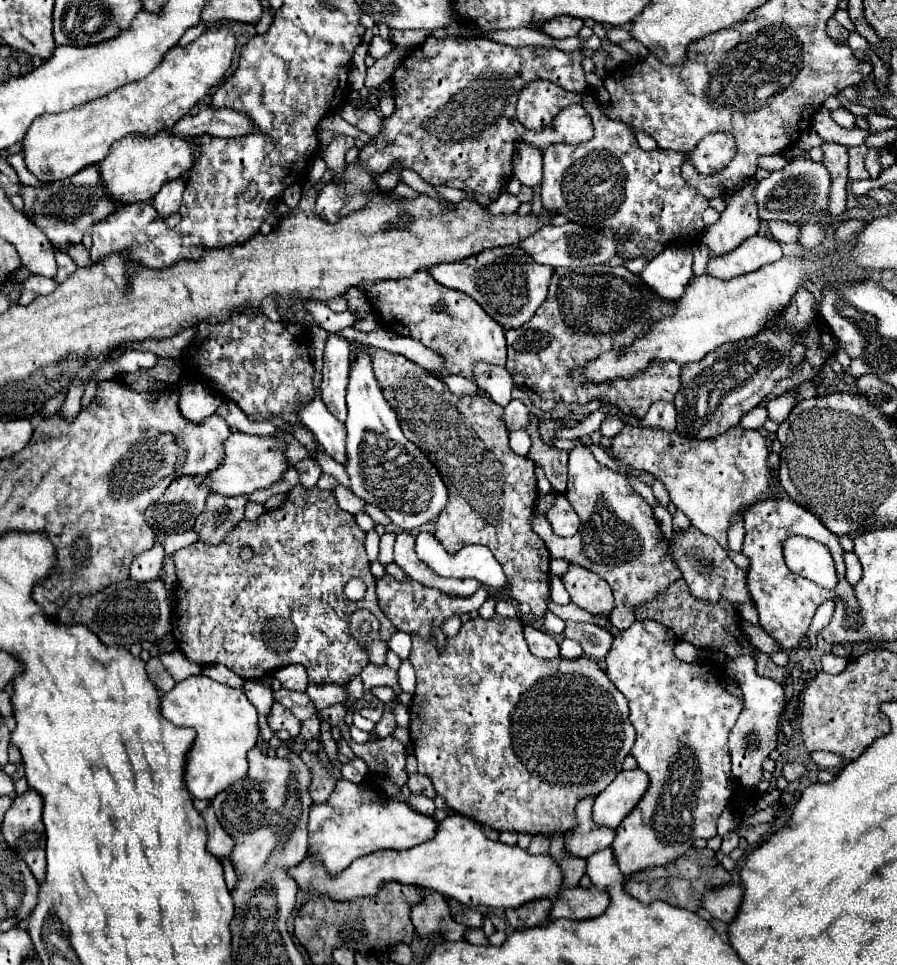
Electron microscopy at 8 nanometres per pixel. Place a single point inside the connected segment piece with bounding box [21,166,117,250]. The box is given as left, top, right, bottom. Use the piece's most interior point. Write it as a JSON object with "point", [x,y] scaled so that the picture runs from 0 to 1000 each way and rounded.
{"point":[72,219]}

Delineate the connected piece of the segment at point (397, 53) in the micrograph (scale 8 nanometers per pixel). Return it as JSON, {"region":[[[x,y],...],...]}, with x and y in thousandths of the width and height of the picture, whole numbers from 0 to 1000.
{"region":[[[440,50],[434,58],[429,60],[423,60],[411,73],[409,73],[409,83],[407,83],[407,89],[411,93],[416,91],[423,91],[427,85],[431,85],[438,77],[438,70],[443,68],[443,64],[447,64],[447,60],[452,60],[452,56],[456,54],[458,50],[452,50],[452,52],[445,52]]]}

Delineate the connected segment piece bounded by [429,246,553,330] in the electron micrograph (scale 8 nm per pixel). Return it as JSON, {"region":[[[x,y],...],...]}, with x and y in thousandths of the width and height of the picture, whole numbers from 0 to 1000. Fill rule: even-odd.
{"region":[[[559,255],[512,272],[480,276],[478,284],[483,284],[489,294],[530,309],[530,313],[534,313],[534,317],[552,334],[556,334],[561,342],[567,342],[581,340],[585,334],[590,334],[596,321],[608,313],[616,280],[612,280],[612,276],[599,276],[599,272],[581,261],[579,255]]]}

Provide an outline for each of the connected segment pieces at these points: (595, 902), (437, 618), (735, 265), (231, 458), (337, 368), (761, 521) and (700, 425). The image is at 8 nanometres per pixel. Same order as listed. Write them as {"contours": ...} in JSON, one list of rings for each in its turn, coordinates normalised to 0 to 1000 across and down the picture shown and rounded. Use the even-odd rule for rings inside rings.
{"contours":[[[[663,918],[652,922],[652,920],[637,920],[628,922],[621,926],[616,941],[612,945],[612,953],[654,953],[654,951],[666,951],[674,945],[679,937],[679,928]]],[[[429,595],[427,599],[420,601],[420,622],[423,622],[423,630],[429,634],[429,638],[452,657],[465,657],[474,663],[483,661],[483,651],[492,651],[501,640],[505,638],[514,638],[514,636],[525,636],[532,634],[534,628],[543,622],[545,613],[541,609],[534,609],[530,616],[525,618],[503,618],[496,616],[487,609],[476,609],[458,599],[452,601],[440,601],[438,597]],[[480,632],[480,638],[478,638]]],[[[837,245],[813,263],[790,267],[786,284],[802,290],[813,290],[833,282],[842,282],[853,274],[866,272],[871,265],[873,261],[868,251],[853,245]]],[[[260,448],[251,458],[251,477],[237,491],[231,491],[229,502],[233,502],[233,506],[240,512],[251,512],[251,514],[282,512],[284,508],[291,508],[311,499],[322,485],[324,481],[318,473],[318,458],[313,458],[311,454]]],[[[367,346],[362,369],[360,369],[360,396],[358,396],[358,415],[365,425],[378,435],[385,437],[385,404],[389,392],[389,354],[376,346]]],[[[866,516],[866,518],[853,518],[835,524],[831,528],[831,560],[826,572],[835,578],[837,587],[833,593],[833,609],[837,616],[839,626],[846,632],[846,647],[853,651],[875,676],[882,672],[889,672],[893,661],[900,657],[902,647],[911,634],[911,630],[931,618],[946,620],[946,628],[951,626],[951,607],[942,601],[942,584],[940,584],[940,568],[935,564],[935,555],[924,551],[902,528],[891,524],[886,518],[880,516]],[[891,553],[897,558],[906,558],[911,562],[920,564],[926,570],[926,576],[931,580],[933,591],[933,607],[931,611],[920,611],[900,599],[886,597],[873,580],[873,562],[882,555]]],[[[889,298],[880,317],[873,321],[871,334],[868,334],[868,340],[877,340],[877,342],[846,344],[839,350],[813,356],[813,359],[802,359],[799,363],[790,365],[781,375],[764,377],[759,381],[759,404],[753,412],[755,450],[764,452],[764,454],[784,454],[784,456],[799,454],[799,452],[808,450],[813,444],[824,441],[826,433],[833,427],[837,427],[862,404],[862,400],[868,392],[875,392],[877,388],[882,390],[886,383],[891,383],[893,377],[897,375],[897,371],[895,371],[895,359],[889,354],[886,348],[893,346],[893,340],[897,340],[902,336],[902,332],[906,332],[906,327],[909,327],[906,315],[909,315],[906,305],[897,298]]]]}

